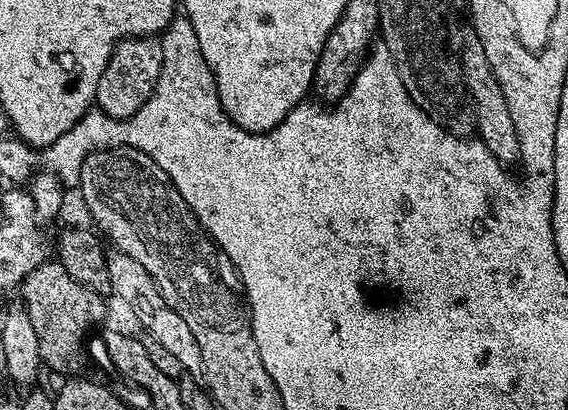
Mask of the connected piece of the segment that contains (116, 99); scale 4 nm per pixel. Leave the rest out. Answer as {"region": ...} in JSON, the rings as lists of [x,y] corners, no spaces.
{"region":[[[157,37],[124,38],[110,53],[104,76],[98,81],[97,109],[109,118],[125,120],[133,116],[144,103],[150,99],[164,64],[162,43]]]}

